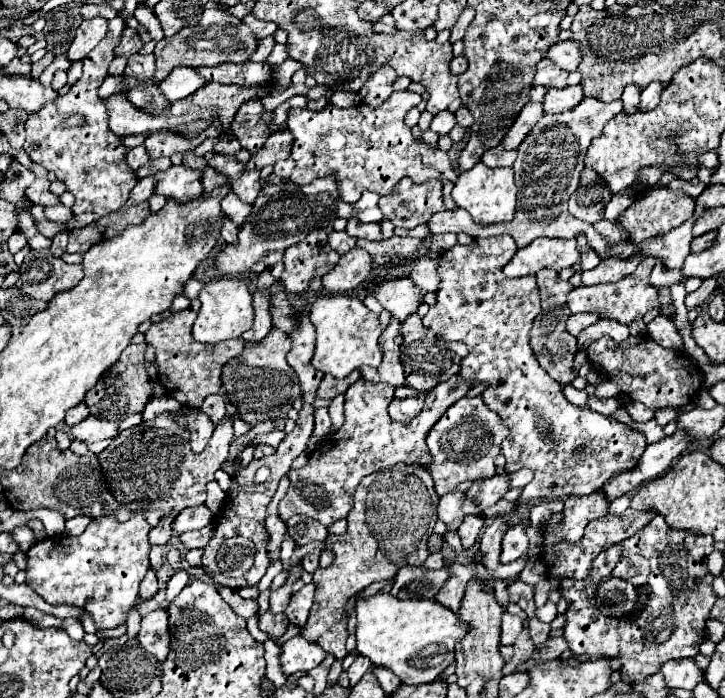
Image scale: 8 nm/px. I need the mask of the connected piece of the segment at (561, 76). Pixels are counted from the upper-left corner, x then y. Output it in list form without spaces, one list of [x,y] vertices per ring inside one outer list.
[[[542,59],[536,65],[536,75],[534,75],[534,85],[544,85],[544,87],[566,87],[566,77],[568,73],[556,67],[552,61]]]

